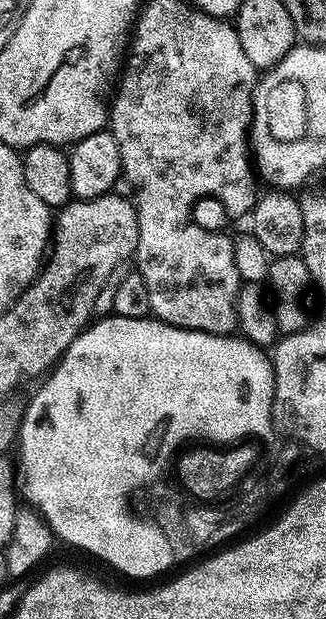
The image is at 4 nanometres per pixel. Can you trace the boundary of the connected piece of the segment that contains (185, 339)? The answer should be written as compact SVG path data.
M115 314L110 316L111 318L103 318L98 322L98 320L92 321L90 325L79 331L78 336L73 340L73 344L69 344L69 348L63 353L62 358L55 363L53 369L38 383L39 391L31 398L31 403L26 403L23 406L23 419L19 425L19 436L17 439L17 451L19 450L19 458L17 457L17 486L23 494L27 497L26 505L28 507L34 508L39 517L47 523L48 529L51 530L52 535L56 539L59 538L63 542L68 542L71 546L76 546L79 550L84 550L87 554L92 554L95 558L100 558L103 562L108 562L115 570L120 570L123 574L128 574L131 578L155 578L158 574L168 573L172 569L171 567L171 557L169 557L169 552L163 550L163 545L159 540L157 540L151 529L146 527L144 523L138 522L131 512L129 512L129 506L126 503L126 498L128 492L139 485L139 482L144 482L147 478L150 478L160 472L160 467L168 467L169 463L172 461L173 455L180 449L178 448L182 442L187 442L190 438L208 438L208 443L211 444L234 444L238 443L240 440L260 440L266 436L270 430L273 430L273 415L275 412L275 367L271 365L271 359L260 347L255 346L251 342L247 341L246 338L242 336L232 336L230 334L206 334L200 330L182 330L176 326L171 326L168 322L161 322L158 318L154 316L148 316L145 318L126 318L120 314Z

